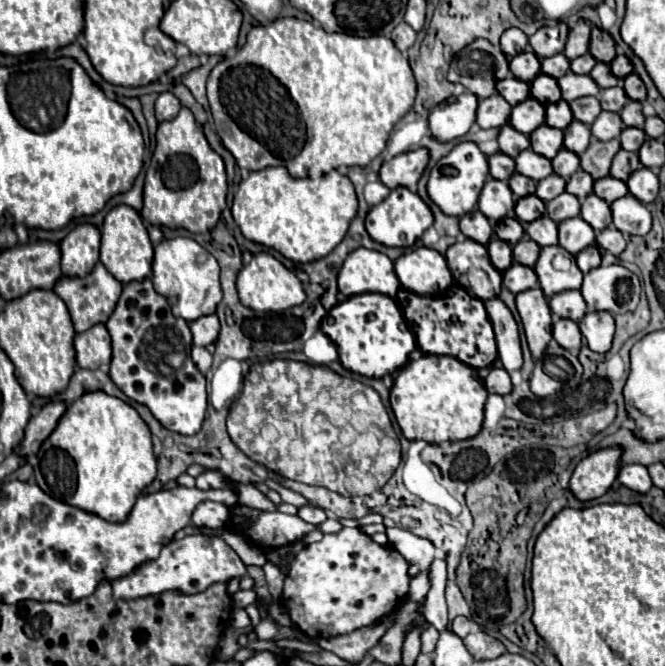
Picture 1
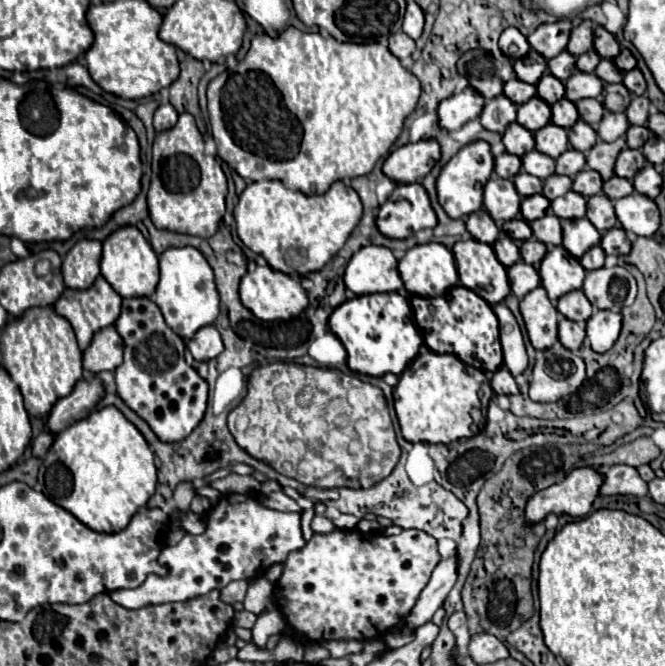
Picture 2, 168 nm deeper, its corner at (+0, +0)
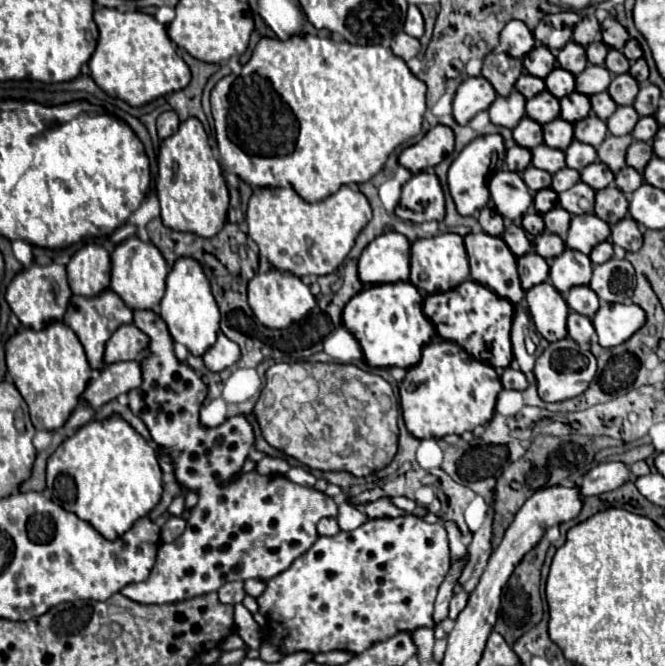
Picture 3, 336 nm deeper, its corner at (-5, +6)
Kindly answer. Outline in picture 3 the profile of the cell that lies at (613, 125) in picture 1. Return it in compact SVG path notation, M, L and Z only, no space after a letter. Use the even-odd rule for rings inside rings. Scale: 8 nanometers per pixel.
M617 106L615 114L607 120L607 128L613 136L625 136L633 132L637 120L639 120L639 114L635 112L633 106Z

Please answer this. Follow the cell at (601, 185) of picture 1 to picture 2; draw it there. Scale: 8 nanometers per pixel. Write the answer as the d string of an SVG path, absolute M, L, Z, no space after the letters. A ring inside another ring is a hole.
M612 176L610 180L604 182L602 186L602 192L610 198L610 200L618 200L618 198L624 198L628 194L634 192L634 186L630 180L626 178L620 178L620 176Z

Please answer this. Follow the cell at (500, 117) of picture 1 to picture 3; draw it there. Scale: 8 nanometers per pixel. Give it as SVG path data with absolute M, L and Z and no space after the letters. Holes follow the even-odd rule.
M513 90L507 98L497 96L497 100L489 106L487 112L493 124L513 130L519 124L519 120L525 116L525 98L523 94Z

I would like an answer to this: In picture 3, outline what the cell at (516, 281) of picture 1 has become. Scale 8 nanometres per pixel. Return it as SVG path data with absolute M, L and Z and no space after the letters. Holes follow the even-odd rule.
M527 252L525 256L517 258L519 278L523 290L529 290L535 284L541 284L549 278L549 264L537 252Z

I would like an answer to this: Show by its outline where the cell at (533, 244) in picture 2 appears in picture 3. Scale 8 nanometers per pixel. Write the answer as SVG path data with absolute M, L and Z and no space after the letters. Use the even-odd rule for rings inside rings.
M543 232L543 234L539 234L539 238L535 238L535 250L537 250L539 256L549 260L549 258L555 258L555 256L563 254L565 242L557 234Z

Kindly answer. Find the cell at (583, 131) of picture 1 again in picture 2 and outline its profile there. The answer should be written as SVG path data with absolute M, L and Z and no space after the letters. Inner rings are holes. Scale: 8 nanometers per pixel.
M576 120L576 124L568 130L568 142L574 150L580 150L580 152L586 152L590 150L594 144L596 144L596 132L592 126L588 126L584 120Z

